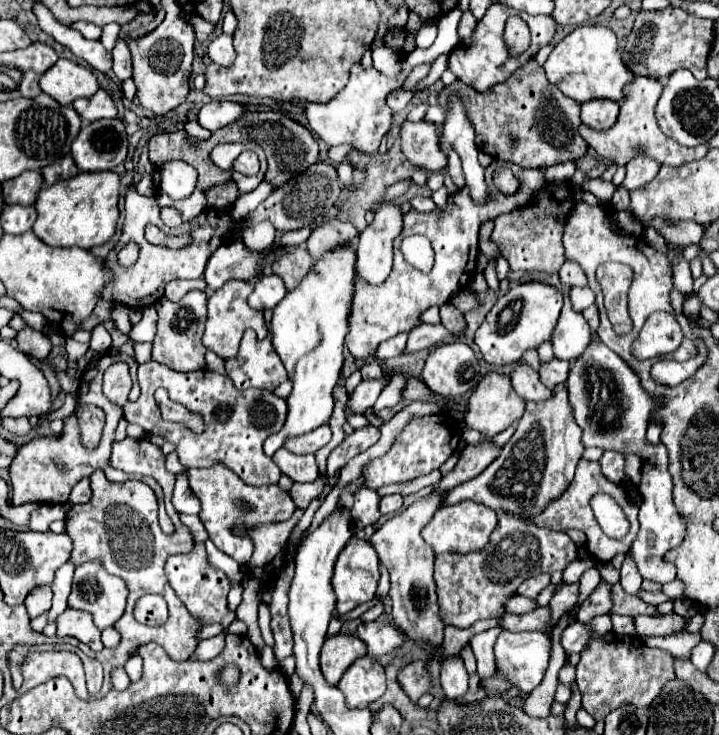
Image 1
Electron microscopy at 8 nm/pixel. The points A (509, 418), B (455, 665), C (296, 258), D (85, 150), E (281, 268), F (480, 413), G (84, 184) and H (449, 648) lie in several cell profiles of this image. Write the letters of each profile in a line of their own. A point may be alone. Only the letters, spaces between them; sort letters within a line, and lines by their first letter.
A F
B
C E
D
G
H

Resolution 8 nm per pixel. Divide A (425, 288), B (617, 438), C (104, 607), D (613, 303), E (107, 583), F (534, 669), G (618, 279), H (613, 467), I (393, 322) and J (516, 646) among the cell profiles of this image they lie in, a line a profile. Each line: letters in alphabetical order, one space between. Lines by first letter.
A I
B
C E
D G
F J
H

